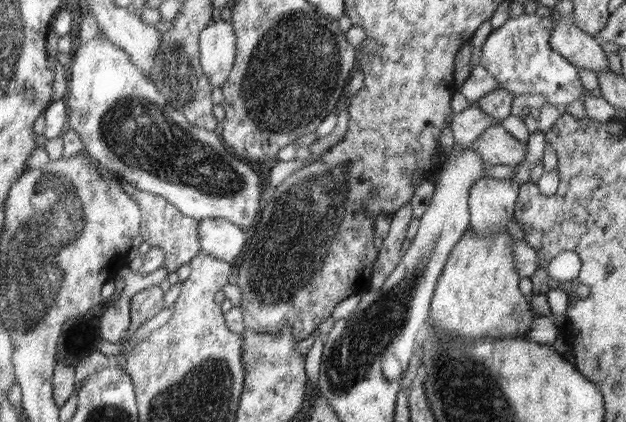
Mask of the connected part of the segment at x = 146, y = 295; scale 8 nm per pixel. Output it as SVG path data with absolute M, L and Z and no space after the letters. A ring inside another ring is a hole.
M151 286L139 291L139 293L135 293L131 297L130 303L129 334L134 333L140 325L161 312L161 307L163 307L161 286Z

